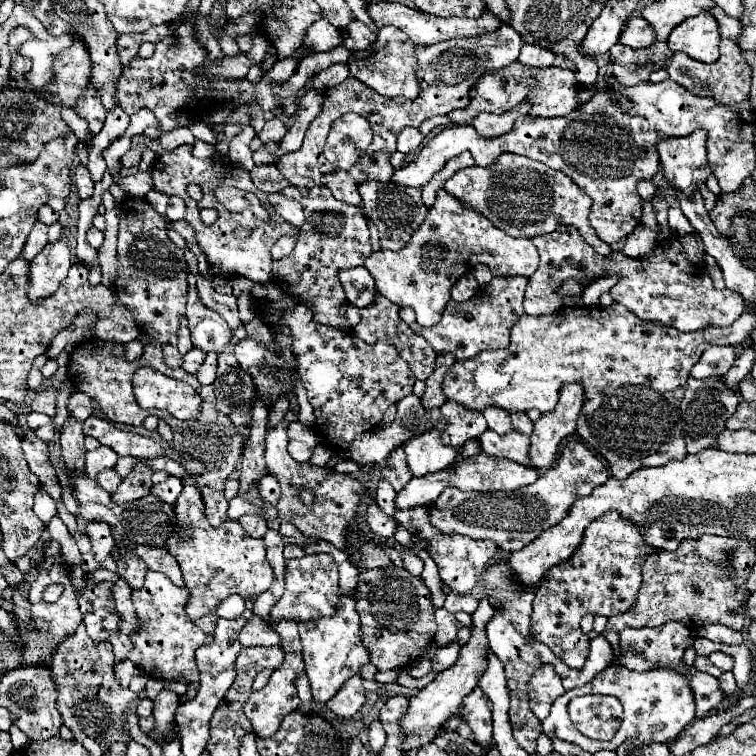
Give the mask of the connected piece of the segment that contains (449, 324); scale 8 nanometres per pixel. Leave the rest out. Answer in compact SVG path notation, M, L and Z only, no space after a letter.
M494 277L488 285L480 287L478 293L464 303L448 301L442 319L434 327L420 327L414 311L410 307L400 309L400 317L410 329L422 335L438 353L452 353L458 361L476 357L486 349L506 349L510 345L510 329L516 323L516 317L524 315L522 299L524 289L528 285L528 277Z

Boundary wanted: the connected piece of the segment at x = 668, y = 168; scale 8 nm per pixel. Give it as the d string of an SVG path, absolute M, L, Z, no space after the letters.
M698 129L698 131L694 131L686 137L664 137L664 139L658 141L658 153L660 153L660 163L664 165L664 175L668 177L670 185L678 191L684 191L686 195L700 189L702 197L704 197L704 203L706 203L706 209L712 209L714 201L716 201L716 195L710 193L704 187L706 177L712 173L712 169L706 161L706 153L708 153L708 149L706 149L706 131Z

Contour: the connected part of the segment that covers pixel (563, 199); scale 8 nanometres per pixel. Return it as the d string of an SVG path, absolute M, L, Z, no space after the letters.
M504 153L494 165L474 165L458 171L446 181L444 189L456 199L460 199L464 205L480 211L510 237L534 237L544 235L548 231L556 231L562 225L572 225L598 253L608 255L612 251L610 245L600 241L594 229L590 227L588 213L592 199L582 189L578 189L578 185L566 173L554 171L544 163L526 159L522 155Z

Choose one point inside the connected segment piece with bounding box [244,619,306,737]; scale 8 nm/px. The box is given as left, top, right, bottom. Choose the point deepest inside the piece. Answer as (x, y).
(266, 708)

